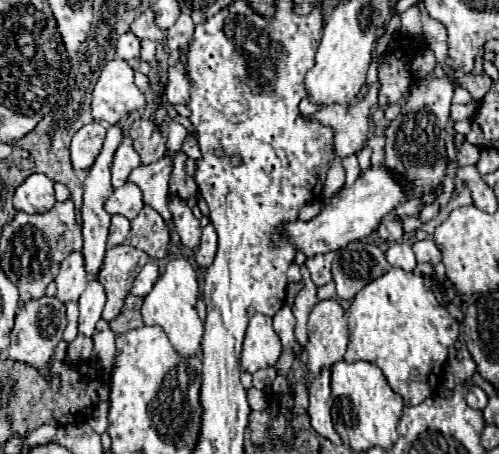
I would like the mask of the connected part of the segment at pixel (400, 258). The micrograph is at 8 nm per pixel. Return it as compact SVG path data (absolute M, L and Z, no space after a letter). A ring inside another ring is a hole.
M396 242L388 248L386 252L386 258L388 262L394 266L394 268L402 268L406 272L412 272L414 266L416 266L416 258L414 258L414 252L410 248L410 244L404 244L404 242Z

